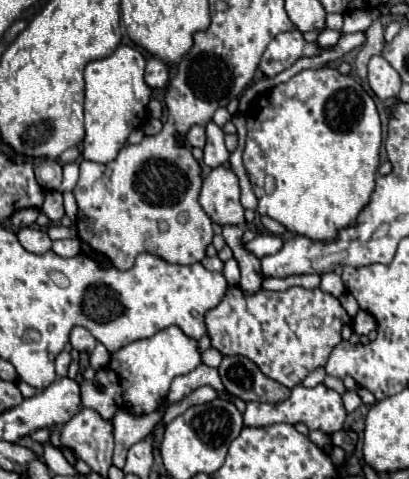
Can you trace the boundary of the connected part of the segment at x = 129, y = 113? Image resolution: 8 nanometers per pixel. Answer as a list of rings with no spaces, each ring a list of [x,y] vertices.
[[[120,44],[110,56],[92,60],[84,68],[86,100],[84,100],[84,124],[86,138],[82,158],[92,162],[112,162],[118,150],[126,144],[130,132],[146,122],[146,106],[150,102],[152,88],[144,80],[146,58],[142,52]]]

